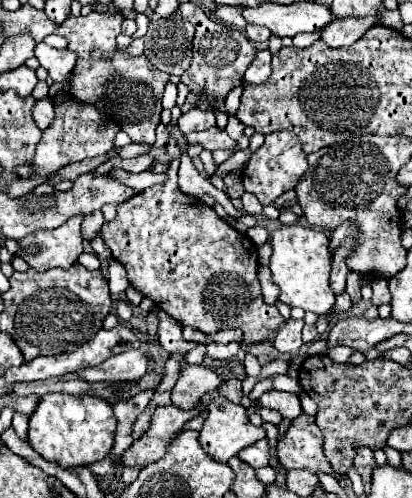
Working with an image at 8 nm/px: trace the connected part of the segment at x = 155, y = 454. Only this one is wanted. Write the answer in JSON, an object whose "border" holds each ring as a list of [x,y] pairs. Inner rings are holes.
{"border":[[[175,405],[169,407],[159,407],[153,413],[153,421],[151,421],[151,429],[143,435],[143,441],[139,441],[139,445],[131,445],[121,463],[131,467],[131,465],[149,465],[151,461],[157,461],[165,455],[165,447],[175,437],[179,435],[181,427],[197,417],[201,413],[201,407],[183,411]]]}

